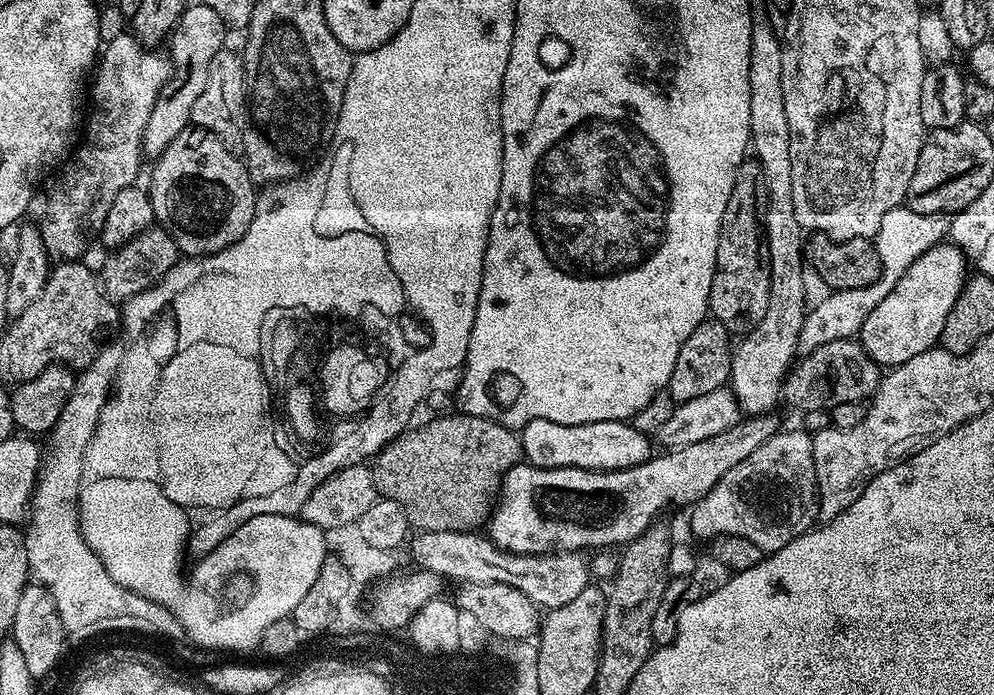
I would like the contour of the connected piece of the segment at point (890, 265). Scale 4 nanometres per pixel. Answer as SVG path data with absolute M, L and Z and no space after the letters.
M901 206L890 210L886 218L882 218L882 226L874 237L874 243L880 255L880 277L878 282L870 286L862 286L854 290L832 290L825 300L820 300L816 305L807 309L802 330L800 331L799 351L807 354L813 352L818 346L835 340L847 340L859 333L860 327L870 318L870 310L894 290L894 286L910 270L912 263L926 250L941 243L949 235L950 220L940 212L915 212L909 206Z

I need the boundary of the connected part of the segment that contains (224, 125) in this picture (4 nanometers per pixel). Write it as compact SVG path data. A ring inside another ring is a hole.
M221 49L210 62L206 89L191 108L192 124L195 127L212 132L231 153L241 155L248 144L247 88L243 59L229 51Z

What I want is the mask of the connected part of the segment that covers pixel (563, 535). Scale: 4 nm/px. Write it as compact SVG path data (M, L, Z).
M776 414L744 418L722 434L715 434L702 442L668 450L665 456L653 455L646 463L617 472L587 472L584 468L533 468L521 462L511 468L500 485L498 503L486 525L487 539L504 552L517 552L523 556L543 556L557 550L580 552L584 548L608 550L611 544L625 546L637 540L649 527L657 523L659 512L673 504L687 509L704 497L728 470L743 462L754 450L762 446L782 424Z

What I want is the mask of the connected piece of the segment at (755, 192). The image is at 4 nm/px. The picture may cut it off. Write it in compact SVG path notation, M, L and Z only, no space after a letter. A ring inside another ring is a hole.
M746 158L736 171L736 181L722 214L714 282L710 286L708 299L711 315L733 334L752 332L754 326L762 322L766 306L770 302L770 262L762 227L762 217L766 209L766 174L763 173L759 160Z

